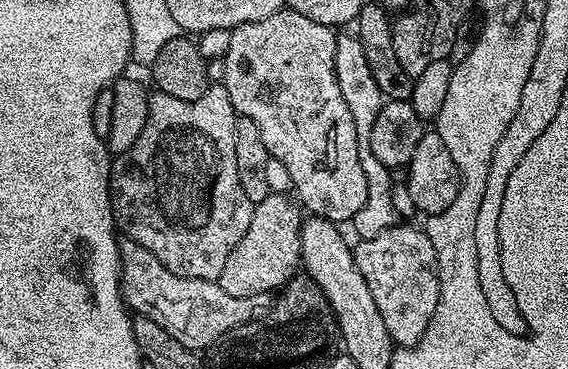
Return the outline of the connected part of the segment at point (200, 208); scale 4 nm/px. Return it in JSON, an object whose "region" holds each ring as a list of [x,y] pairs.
{"region":[[[210,84],[208,91],[199,95],[199,99],[188,101],[187,99],[175,99],[175,95],[167,95],[160,91],[150,92],[149,95],[149,114],[147,123],[143,127],[143,135],[135,139],[135,143],[126,153],[120,154],[112,162],[109,175],[109,194],[113,196],[113,220],[117,223],[117,228],[128,240],[139,243],[163,263],[175,275],[180,277],[198,277],[204,281],[216,281],[223,271],[223,263],[227,263],[227,255],[243,239],[243,231],[247,231],[247,226],[251,223],[251,215],[255,202],[247,199],[243,195],[243,187],[239,183],[239,167],[235,167],[235,127],[237,126],[238,112],[231,103],[231,95],[227,95],[224,84]]]}

